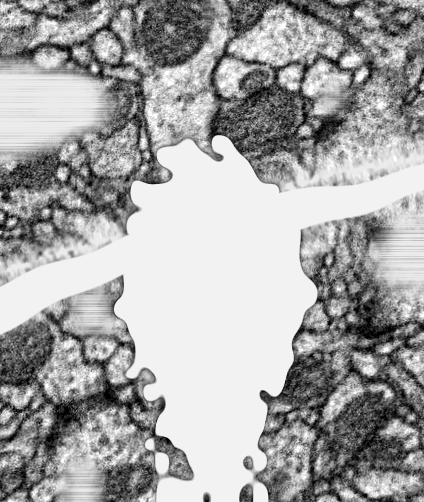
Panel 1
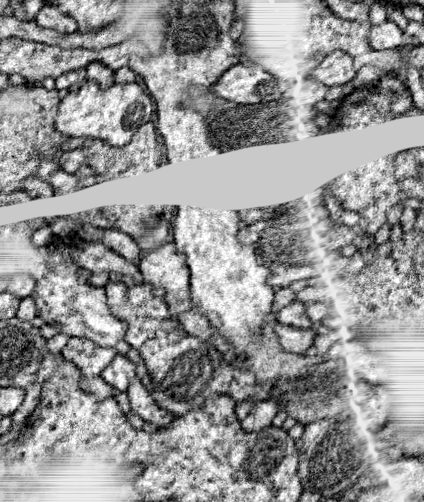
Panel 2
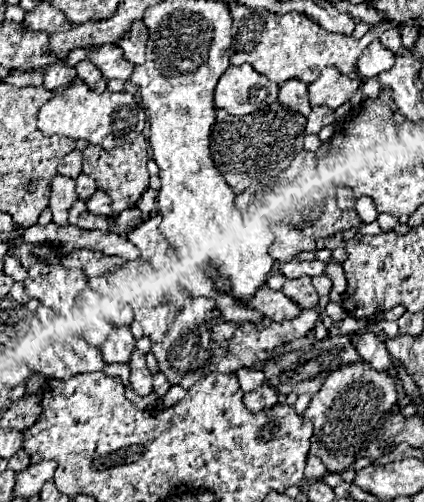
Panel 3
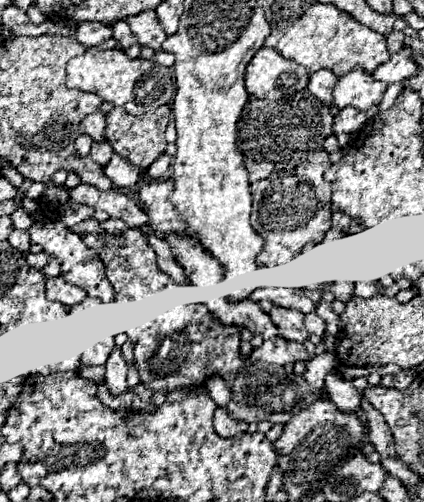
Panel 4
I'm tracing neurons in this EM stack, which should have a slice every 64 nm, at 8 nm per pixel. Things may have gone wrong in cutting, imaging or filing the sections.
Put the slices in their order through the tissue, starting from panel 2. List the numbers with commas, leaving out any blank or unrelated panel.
2, 3, 4, 1

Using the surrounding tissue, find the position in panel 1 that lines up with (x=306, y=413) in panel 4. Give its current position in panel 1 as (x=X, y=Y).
(x=339, y=391)

